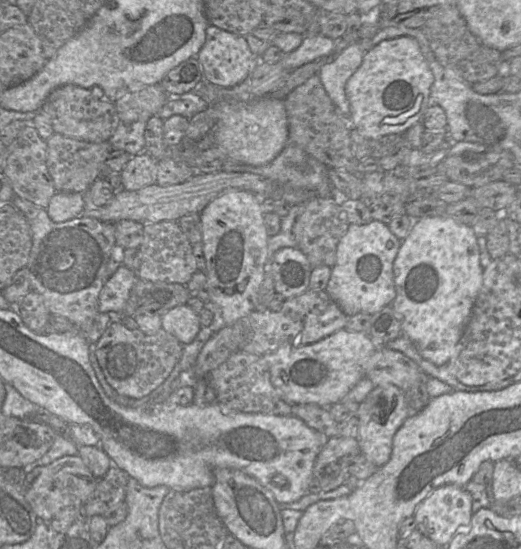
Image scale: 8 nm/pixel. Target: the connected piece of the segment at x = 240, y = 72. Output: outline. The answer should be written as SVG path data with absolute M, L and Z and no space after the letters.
M211 24L206 29L206 41L197 58L202 67L203 79L226 88L243 82L257 59L244 36Z

